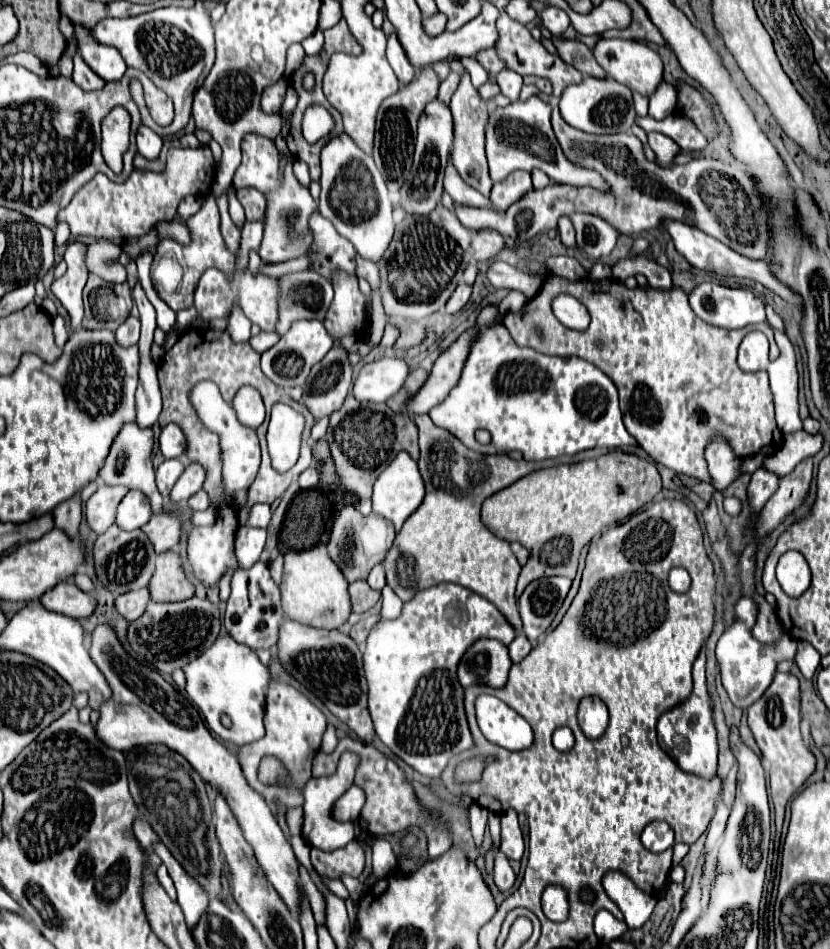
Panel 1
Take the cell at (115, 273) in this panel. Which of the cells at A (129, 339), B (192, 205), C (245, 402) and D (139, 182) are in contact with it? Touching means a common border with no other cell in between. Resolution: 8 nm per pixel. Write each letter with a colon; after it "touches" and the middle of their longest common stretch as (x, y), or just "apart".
A: apart
B: apart
C: apart
D: touches (106, 239)

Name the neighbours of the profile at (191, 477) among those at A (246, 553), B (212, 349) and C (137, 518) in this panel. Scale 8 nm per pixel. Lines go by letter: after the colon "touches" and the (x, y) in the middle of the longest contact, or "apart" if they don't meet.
A: apart
B: touches (205, 470)
C: apart

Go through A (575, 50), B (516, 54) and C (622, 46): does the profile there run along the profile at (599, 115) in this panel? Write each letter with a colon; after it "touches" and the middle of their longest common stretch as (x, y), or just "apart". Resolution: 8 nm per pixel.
A: touches (595, 77)
B: touches (567, 87)
C: touches (620, 83)

